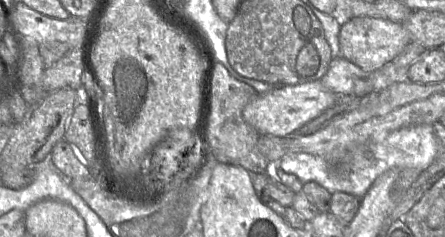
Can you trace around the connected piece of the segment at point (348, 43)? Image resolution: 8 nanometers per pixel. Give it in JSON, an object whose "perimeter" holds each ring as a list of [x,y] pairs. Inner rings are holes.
{"perimeter":[[[355,17],[341,25],[339,33],[340,54],[366,72],[375,71],[393,59],[411,42],[402,22],[374,17]]]}

